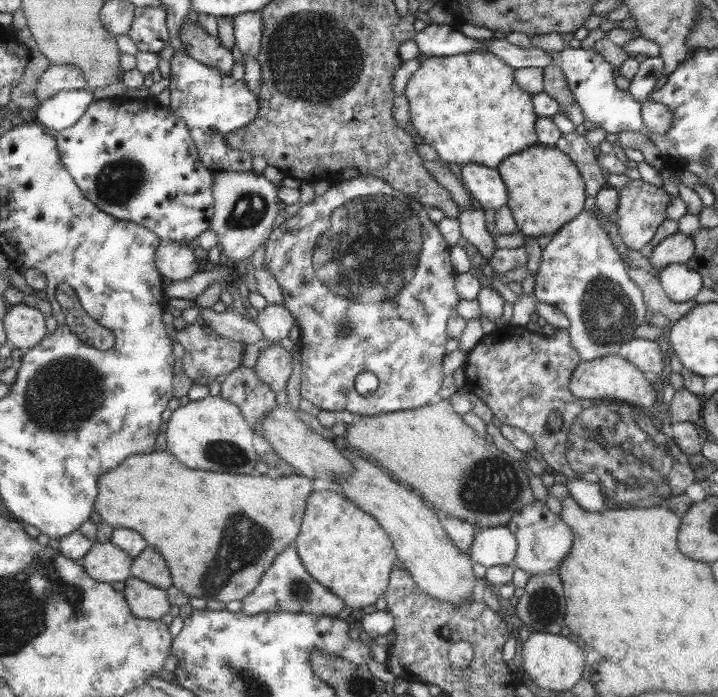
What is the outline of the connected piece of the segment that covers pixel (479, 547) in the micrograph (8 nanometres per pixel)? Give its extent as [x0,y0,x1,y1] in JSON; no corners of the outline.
[468,527,517,568]

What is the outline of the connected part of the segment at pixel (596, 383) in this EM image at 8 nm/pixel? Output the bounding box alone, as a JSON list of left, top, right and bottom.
[569,354,655,410]

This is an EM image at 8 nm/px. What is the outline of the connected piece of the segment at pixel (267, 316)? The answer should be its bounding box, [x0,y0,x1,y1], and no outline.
[254,305,293,343]

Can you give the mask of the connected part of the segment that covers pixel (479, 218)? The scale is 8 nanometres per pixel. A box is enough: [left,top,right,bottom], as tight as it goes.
[456,207,496,260]

